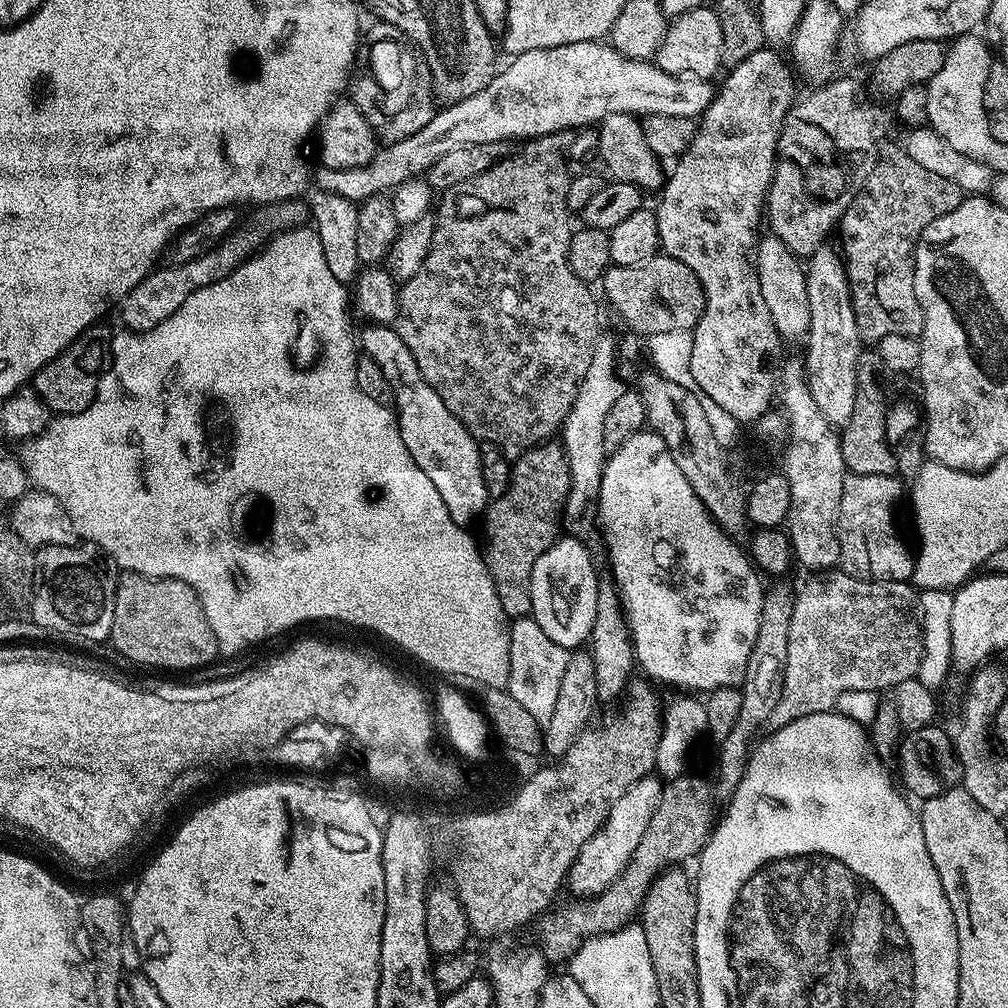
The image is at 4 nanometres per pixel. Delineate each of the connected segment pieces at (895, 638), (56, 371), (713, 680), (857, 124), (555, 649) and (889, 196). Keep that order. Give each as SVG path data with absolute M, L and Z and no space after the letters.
M844 570L835 571L829 576L831 577L826 581L820 580L822 578L810 578L812 580L803 586L800 594L798 592L793 601L790 634L788 636L788 654L783 668L784 678L781 686L781 696L768 721L771 729L781 728L792 721L796 721L798 718L806 717L810 714L833 711L836 708L838 698L846 690L868 690L875 693L882 692L884 688L892 690L895 689L898 682L913 679L919 673L921 654L923 652L923 625L920 623L919 593L917 589L909 581L866 580L855 577Z
M97 322L87 328L58 358L54 358L44 369L36 373L34 387L37 395L44 401L52 414L71 414L80 412L92 404L96 397L98 382L104 377L104 371L112 359L112 336Z
M651 430L635 432L621 444L615 445L616 452L607 457L604 462L604 473L600 483L600 501L596 507L598 513L598 528L604 531L604 544L608 547L608 560L612 563L614 587L620 593L620 602L624 610L624 619L628 622L628 634L632 637L632 649L636 655L636 664L648 676L661 680L664 684L674 684L680 690L691 690L696 694L708 694L720 687L737 687L743 682L746 674L750 652L758 638L759 618L762 616L765 585L760 585L762 579L757 565L739 548L737 541L725 534L712 519L703 501L699 500L686 482L686 474L678 470L678 462L674 462L674 454L662 442L662 438Z
M836 78L813 87L816 89L806 96L801 95L790 109L791 119L818 126L841 153L866 152L885 136L890 126L888 114L872 102L860 83L852 78Z
M531 616L515 617L509 625L510 678L507 691L540 726L548 724L557 706L562 677L569 666L571 649L551 641Z
M903 150L896 152L890 153L885 160L880 160L873 166L868 181L857 191L856 199L844 211L838 225L838 233L844 239L842 259L848 269L848 283L856 291L852 297L852 305L860 338L864 342L879 342L882 338L894 335L919 337L924 328L924 307L918 302L914 286L916 244L922 230L926 230L930 222L954 210L966 198L966 193L954 181L926 170Z

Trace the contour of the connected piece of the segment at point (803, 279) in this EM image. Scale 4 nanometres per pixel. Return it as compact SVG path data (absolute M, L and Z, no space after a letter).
M765 234L765 236L761 235L758 240L756 269L762 298L766 302L766 310L770 310L770 318L774 322L781 341L803 341L808 335L810 326L810 298L806 294L808 277L805 265L778 237Z

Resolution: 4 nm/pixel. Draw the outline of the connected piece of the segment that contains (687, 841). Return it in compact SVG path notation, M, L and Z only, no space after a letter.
M682 774L661 787L660 801L652 812L650 826L646 826L646 834L642 834L642 842L629 858L622 875L611 886L587 902L572 902L576 904L570 905L569 908L557 907L539 917L538 947L549 961L567 962L591 936L613 932L623 924L633 923L641 904L644 903L644 895L648 893L648 888L661 871L677 862L684 862L680 860L686 859L687 856L695 857L703 848L714 827L713 785L700 776L688 775Z

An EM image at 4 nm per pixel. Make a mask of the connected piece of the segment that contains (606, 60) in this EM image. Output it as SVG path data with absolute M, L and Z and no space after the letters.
M598 40L586 42L570 42L564 46L526 50L522 54L511 57L512 64L503 65L492 80L482 90L464 96L457 104L448 104L437 111L418 130L418 134L410 134L410 138L402 138L393 144L384 144L377 151L373 160L359 166L324 166L316 168L314 184L317 189L338 194L355 202L369 200L372 196L395 190L402 182L419 177L431 168L446 150L454 150L454 146L466 146L466 142L475 144L497 144L509 142L514 136L520 138L539 138L551 132L579 130L585 126L595 125L612 112L630 112L637 118L655 116L691 116L699 118L710 106L714 95L714 84L711 79L694 76L671 76L660 67L659 63L646 60L631 60L622 55L611 43Z

